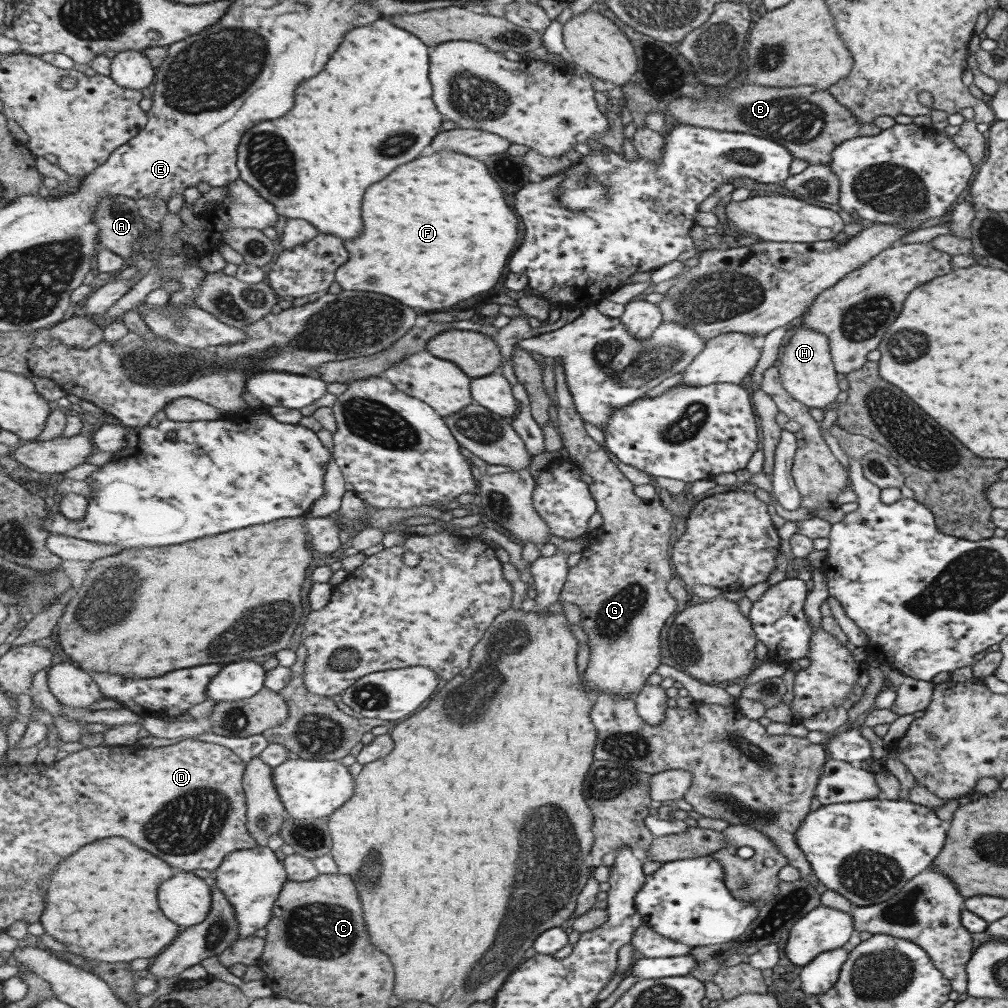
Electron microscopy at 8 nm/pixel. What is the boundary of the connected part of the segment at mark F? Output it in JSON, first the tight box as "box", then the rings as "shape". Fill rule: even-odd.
{"box":[337,152,521,310],"shape":[[[437,152],[437,154],[431,154],[429,158],[423,156],[419,160],[413,160],[411,164],[405,164],[403,168],[397,168],[387,180],[375,184],[375,188],[367,188],[367,200],[363,202],[363,220],[367,220],[367,232],[363,232],[363,236],[359,236],[359,240],[347,240],[345,242],[351,258],[349,258],[347,264],[343,264],[337,269],[337,289],[379,292],[379,294],[395,296],[397,300],[403,300],[403,304],[407,304],[407,306],[425,308],[425,310],[447,308],[447,306],[459,304],[463,300],[469,300],[469,298],[473,298],[481,292],[487,292],[487,290],[495,288],[497,282],[501,280],[503,272],[505,272],[505,266],[507,266],[511,254],[515,252],[515,248],[519,244],[519,232],[521,232],[519,230],[519,218],[517,218],[515,212],[511,212],[511,206],[507,204],[501,186],[491,178],[489,168],[483,162],[475,160],[475,158],[469,158],[465,154],[453,154],[453,152]]]}

